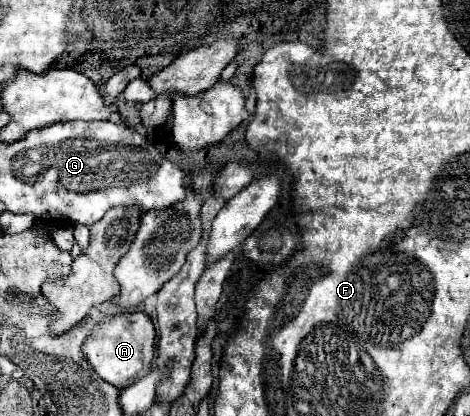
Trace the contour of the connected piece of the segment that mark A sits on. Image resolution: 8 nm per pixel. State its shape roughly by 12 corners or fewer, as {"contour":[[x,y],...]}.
{"contour":[[144,311],[102,319],[86,361],[118,389],[150,371],[154,323]]}

